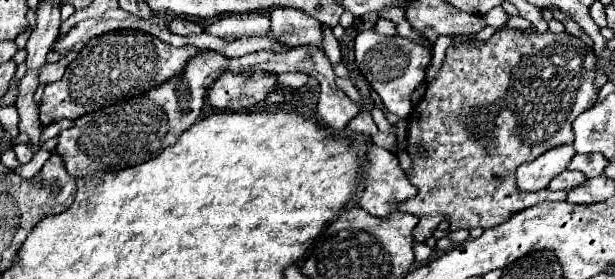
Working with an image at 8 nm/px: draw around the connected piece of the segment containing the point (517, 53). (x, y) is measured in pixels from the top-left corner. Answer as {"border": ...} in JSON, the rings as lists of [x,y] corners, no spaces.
{"border":[[[507,28],[499,30],[481,46],[469,46],[465,42],[461,46],[451,46],[437,78],[427,86],[425,96],[407,116],[407,152],[411,156],[407,178],[417,186],[417,196],[397,204],[397,210],[419,218],[413,228],[413,238],[425,242],[443,220],[449,222],[449,230],[491,228],[511,214],[543,200],[566,200],[566,191],[554,192],[549,188],[519,192],[515,186],[515,168],[555,146],[571,144],[573,120],[581,112],[593,108],[595,100],[595,52],[567,32],[537,34]]]}

